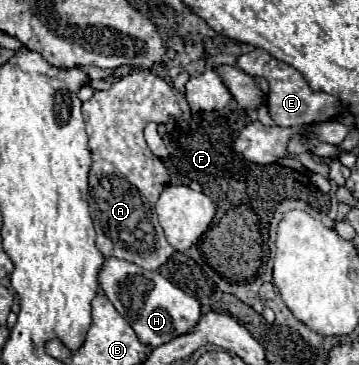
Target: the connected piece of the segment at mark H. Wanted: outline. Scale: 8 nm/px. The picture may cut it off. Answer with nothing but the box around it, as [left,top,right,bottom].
[99,258,201,348]

